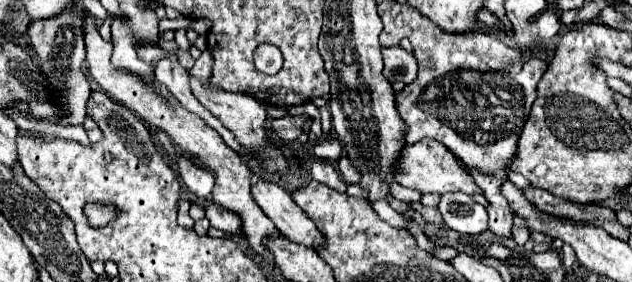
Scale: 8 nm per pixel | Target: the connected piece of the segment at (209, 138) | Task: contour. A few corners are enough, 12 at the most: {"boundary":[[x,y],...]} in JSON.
{"boundary":[[85,18],[87,70],[215,176],[213,202],[241,218],[275,266],[275,224],[251,198],[253,170],[161,82],[115,70],[113,44]]}

